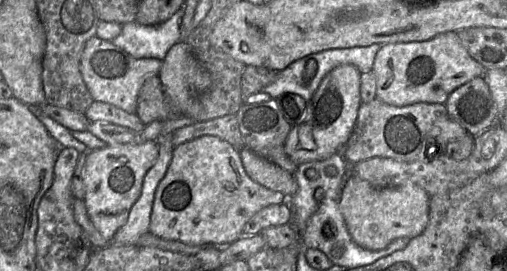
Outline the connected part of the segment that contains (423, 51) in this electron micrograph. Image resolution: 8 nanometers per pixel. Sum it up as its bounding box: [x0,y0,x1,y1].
[372,31,485,106]

